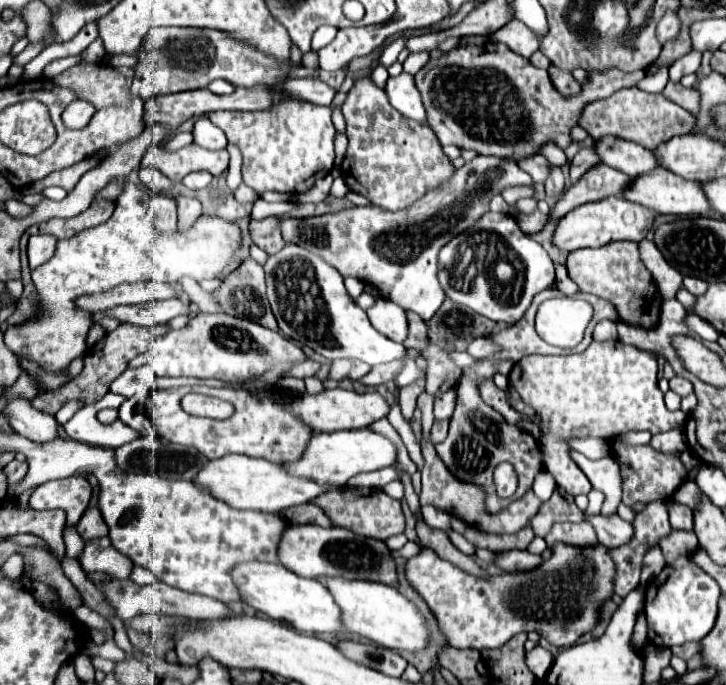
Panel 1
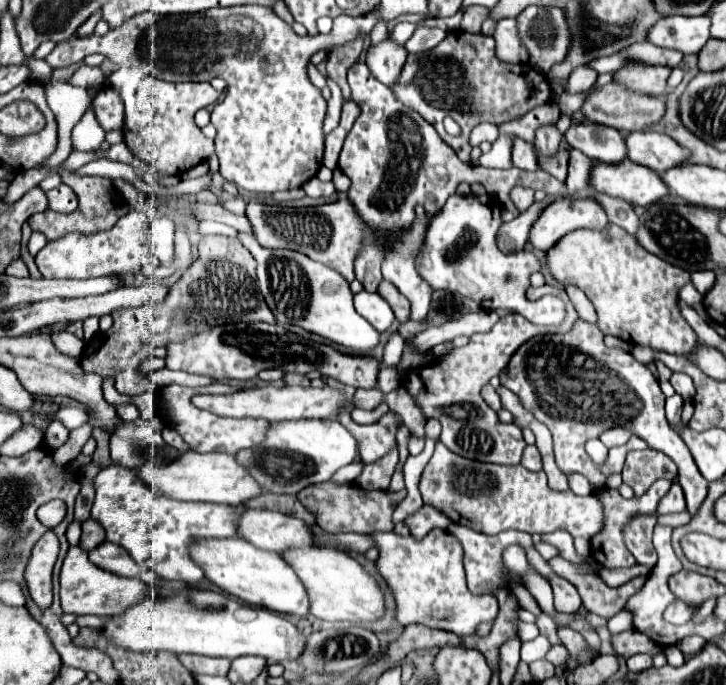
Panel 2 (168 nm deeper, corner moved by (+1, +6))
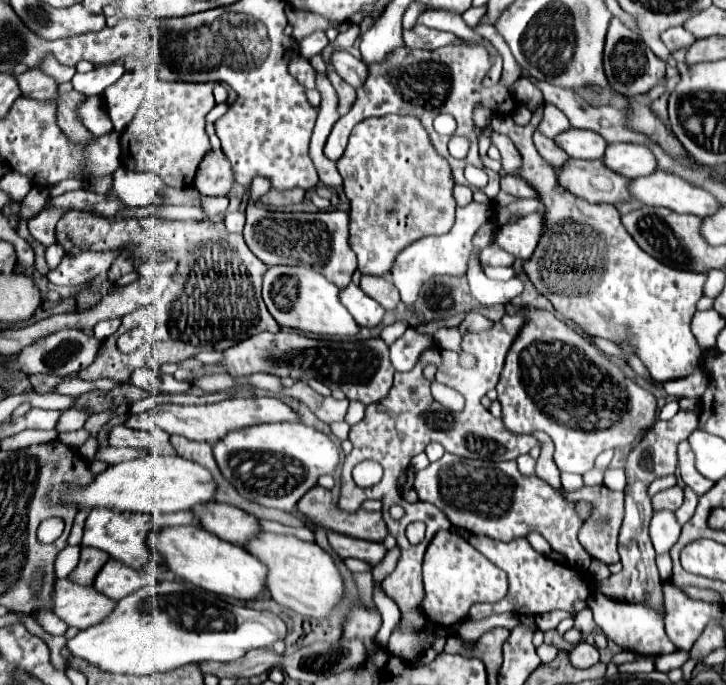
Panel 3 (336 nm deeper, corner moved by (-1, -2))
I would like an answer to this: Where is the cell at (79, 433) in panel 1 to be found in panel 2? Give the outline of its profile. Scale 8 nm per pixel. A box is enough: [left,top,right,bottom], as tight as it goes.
[47,407,89,431]

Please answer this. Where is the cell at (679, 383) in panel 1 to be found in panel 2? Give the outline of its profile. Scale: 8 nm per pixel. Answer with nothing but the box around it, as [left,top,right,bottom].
[671,373,695,401]

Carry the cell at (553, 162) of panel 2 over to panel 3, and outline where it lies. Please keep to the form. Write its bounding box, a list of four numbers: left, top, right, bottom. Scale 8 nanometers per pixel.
[491,103,707,381]

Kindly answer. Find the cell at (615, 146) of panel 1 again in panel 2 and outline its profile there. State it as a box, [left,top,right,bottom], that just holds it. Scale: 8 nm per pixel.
[565,123,627,163]

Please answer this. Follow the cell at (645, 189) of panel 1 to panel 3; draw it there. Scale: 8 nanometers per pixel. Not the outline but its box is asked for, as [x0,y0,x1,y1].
[555,159,631,203]

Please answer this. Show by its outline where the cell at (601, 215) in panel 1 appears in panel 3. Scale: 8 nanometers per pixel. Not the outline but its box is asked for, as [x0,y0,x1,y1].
[495,211,545,259]

